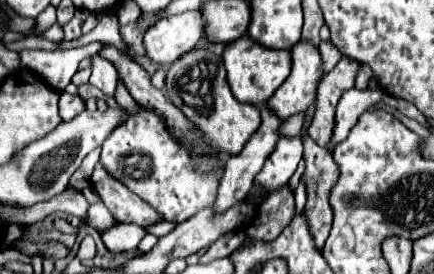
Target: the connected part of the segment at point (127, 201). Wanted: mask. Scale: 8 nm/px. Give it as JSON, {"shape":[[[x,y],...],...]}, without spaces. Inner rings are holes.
{"shape":[[[97,163],[97,167],[93,169],[89,183],[117,221],[137,223],[141,227],[161,221],[151,205],[147,205],[127,187],[123,187],[123,183],[119,183],[113,175],[107,175],[107,169],[101,163]]]}

